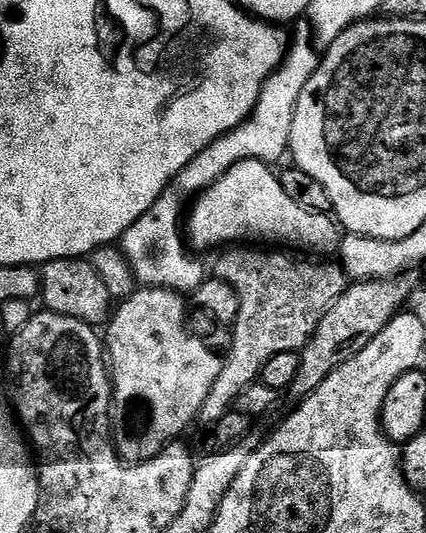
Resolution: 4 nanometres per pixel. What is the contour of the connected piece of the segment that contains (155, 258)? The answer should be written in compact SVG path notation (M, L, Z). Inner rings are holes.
M298 23L293 29L294 46L285 50L281 65L264 83L260 99L250 113L250 118L240 123L232 132L225 133L208 147L204 147L204 151L200 151L200 155L196 155L196 159L192 159L192 163L188 163L184 171L174 176L172 183L164 187L160 199L156 199L156 203L152 203L152 207L148 207L148 211L144 211L144 215L140 215L140 219L136 219L136 223L132 223L132 227L128 227L128 231L120 239L121 251L139 286L172 289L183 295L193 294L195 289L199 289L208 270L196 258L190 257L191 250L184 236L184 206L193 202L195 196L208 188L217 177L224 176L228 170L236 167L236 163L275 163L274 161L280 160L285 153L287 156L294 136L296 103L304 87L308 87L308 79L312 79L312 75L317 71L320 60L319 50L314 50L315 42L312 40L309 24Z

